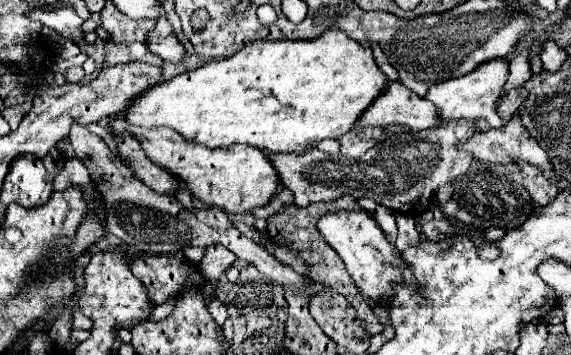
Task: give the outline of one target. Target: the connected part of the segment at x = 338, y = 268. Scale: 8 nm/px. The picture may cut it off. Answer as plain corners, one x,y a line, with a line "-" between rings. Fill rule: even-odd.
316,202
316,204
304,206
304,208
298,208
298,206
292,204
292,206
282,208
282,212
270,216
266,230
268,230
268,234
270,234
272,240
276,240
276,242
288,246
290,250
294,250
294,252
310,266
308,276
310,276
312,280
330,286
332,290
336,290
338,294
346,296
346,298
356,306
356,304
360,304
360,300
362,300
362,298
360,298
360,292
358,292
354,280
350,278
350,274
346,272
346,266
344,266
342,258
336,254
334,248
330,248
330,244
326,244
324,236
320,234
318,226
316,226
316,222
318,222
322,216
326,216
326,214
330,214
330,204
328,204
328,202

